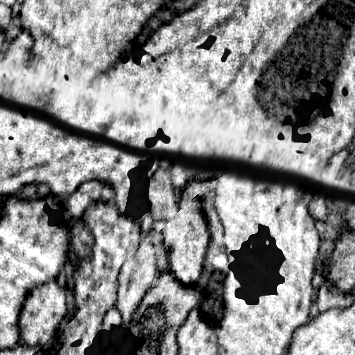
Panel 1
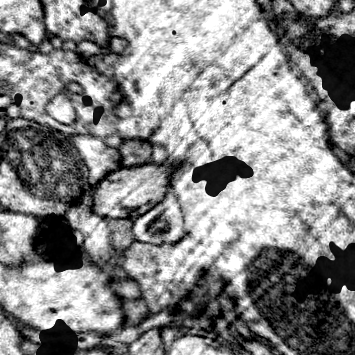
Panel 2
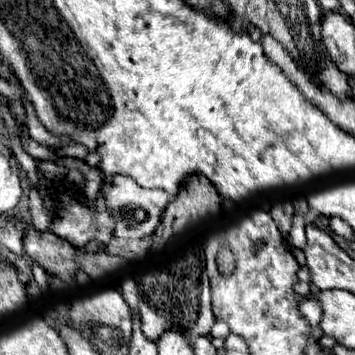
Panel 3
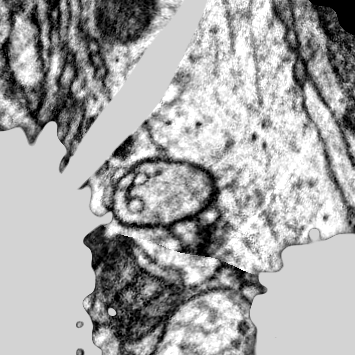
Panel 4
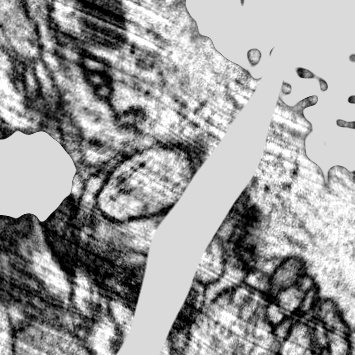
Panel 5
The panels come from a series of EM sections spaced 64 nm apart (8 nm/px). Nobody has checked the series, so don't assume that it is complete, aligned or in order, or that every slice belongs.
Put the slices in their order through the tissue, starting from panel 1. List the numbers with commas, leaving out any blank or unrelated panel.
1, 2, 3, 4, 5

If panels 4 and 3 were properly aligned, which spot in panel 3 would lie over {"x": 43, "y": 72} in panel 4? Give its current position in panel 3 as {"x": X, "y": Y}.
{"x": 29, "y": 181}

